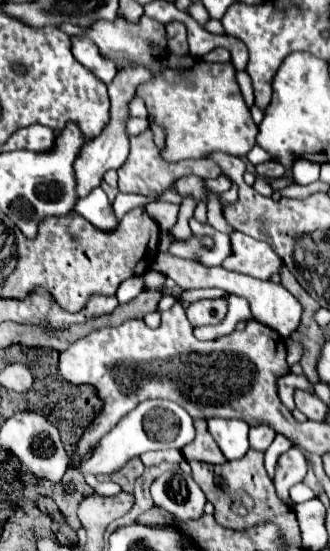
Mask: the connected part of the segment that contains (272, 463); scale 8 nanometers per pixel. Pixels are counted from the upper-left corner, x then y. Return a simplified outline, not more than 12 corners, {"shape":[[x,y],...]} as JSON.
{"shape":[[278,434],[266,450],[266,470],[274,478],[278,458],[290,446],[286,436]]}

